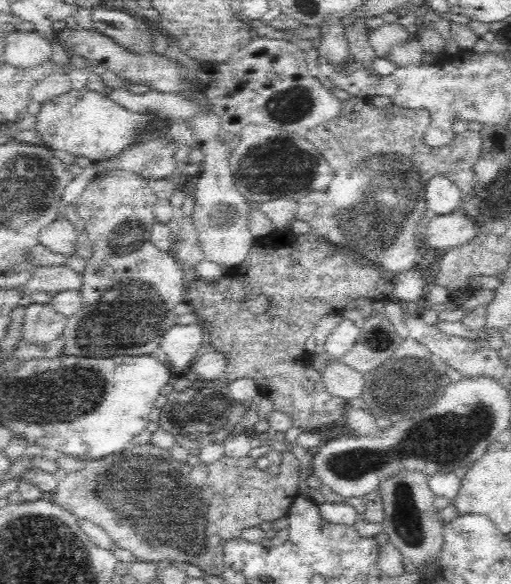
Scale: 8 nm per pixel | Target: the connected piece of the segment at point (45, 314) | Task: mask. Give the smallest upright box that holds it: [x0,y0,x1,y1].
[20,301,66,343]

